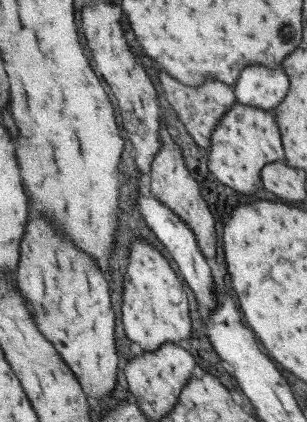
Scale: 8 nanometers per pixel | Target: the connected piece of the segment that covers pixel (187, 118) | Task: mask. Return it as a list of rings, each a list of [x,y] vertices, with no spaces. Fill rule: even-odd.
[[[167,72],[159,74],[159,80],[165,92],[167,102],[171,104],[177,113],[179,120],[185,125],[187,132],[193,140],[202,148],[210,148],[210,140],[213,129],[220,122],[220,118],[227,112],[233,103],[237,103],[234,89],[228,84],[223,84],[219,80],[205,80],[201,86],[185,86],[179,80],[173,80]]]

